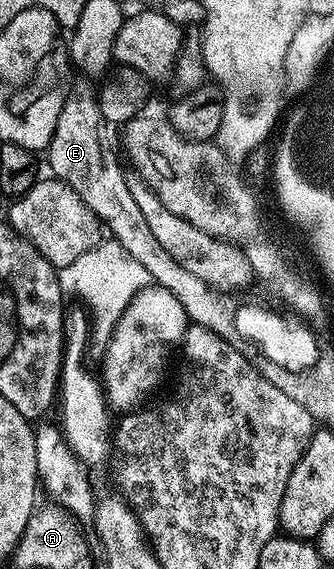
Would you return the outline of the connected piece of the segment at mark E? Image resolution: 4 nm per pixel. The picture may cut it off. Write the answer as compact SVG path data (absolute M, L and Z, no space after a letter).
M71 95L63 99L57 117L57 127L53 129L51 144L47 147L45 158L51 166L50 174L54 178L67 183L85 201L85 205L104 228L111 230L110 238L124 250L129 257L139 261L148 270L152 280L158 286L169 289L177 301L181 301L181 309L185 309L188 320L196 327L204 327L220 335L225 342L237 348L244 346L245 337L239 333L235 324L235 305L224 294L215 292L205 285L199 277L189 273L182 265L177 265L165 248L153 237L149 224L145 221L137 201L133 201L132 184L127 183L123 171L119 167L110 167L103 156L103 143L99 140L99 105L94 98L87 95Z

